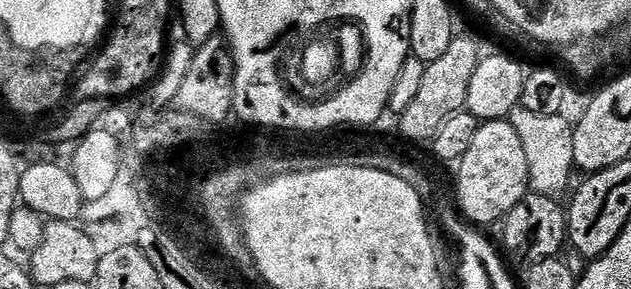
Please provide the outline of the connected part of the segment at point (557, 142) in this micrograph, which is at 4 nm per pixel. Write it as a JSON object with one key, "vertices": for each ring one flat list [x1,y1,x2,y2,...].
{"vertices":[[521,107,511,112,510,123,525,149,530,192,559,199,571,181,571,171,576,168,573,157,574,131,572,122,567,122,565,118,563,113,537,115]]}

